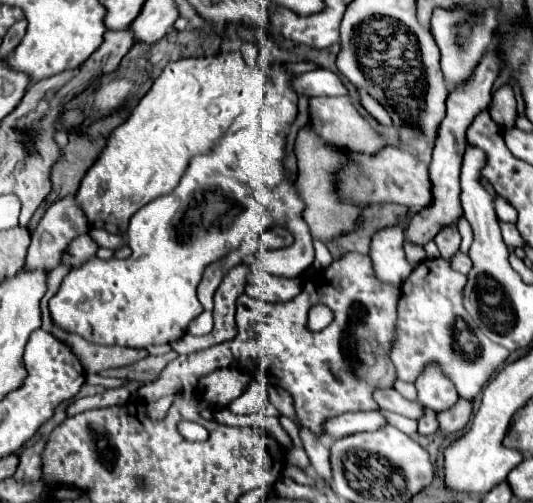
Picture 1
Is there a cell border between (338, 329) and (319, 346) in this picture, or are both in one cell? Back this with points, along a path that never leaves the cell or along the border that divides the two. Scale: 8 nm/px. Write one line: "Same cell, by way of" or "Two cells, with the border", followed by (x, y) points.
Same cell, by way of (332, 344)

